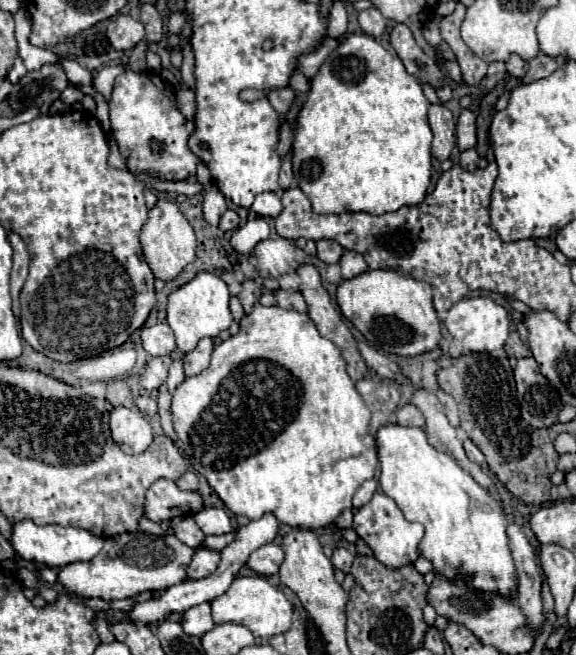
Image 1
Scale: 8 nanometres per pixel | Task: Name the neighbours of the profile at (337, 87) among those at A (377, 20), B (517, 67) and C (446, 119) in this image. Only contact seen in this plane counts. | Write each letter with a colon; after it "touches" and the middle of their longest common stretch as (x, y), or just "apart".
A: touches (370, 35)
B: apart
C: touches (431, 132)

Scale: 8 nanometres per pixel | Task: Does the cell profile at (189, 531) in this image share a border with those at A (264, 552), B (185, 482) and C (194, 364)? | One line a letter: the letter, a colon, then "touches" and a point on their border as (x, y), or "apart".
A: apart
B: apart
C: apart

